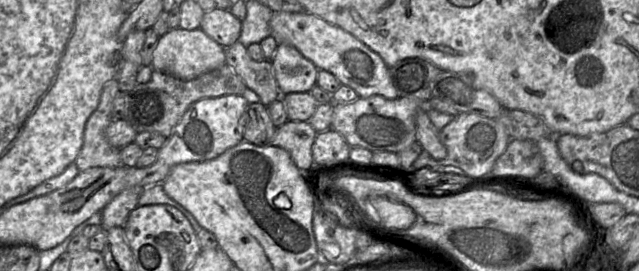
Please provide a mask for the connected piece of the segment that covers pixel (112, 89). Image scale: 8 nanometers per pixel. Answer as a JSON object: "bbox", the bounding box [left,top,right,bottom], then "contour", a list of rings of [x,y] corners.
{"bbox":[74,78,123,172],"contour":[[[117,78],[110,80],[103,88],[99,105],[87,121],[84,142],[74,162],[79,172],[93,167],[123,166],[120,149],[113,147],[106,137],[106,129],[113,121],[113,100],[119,91]]]}

